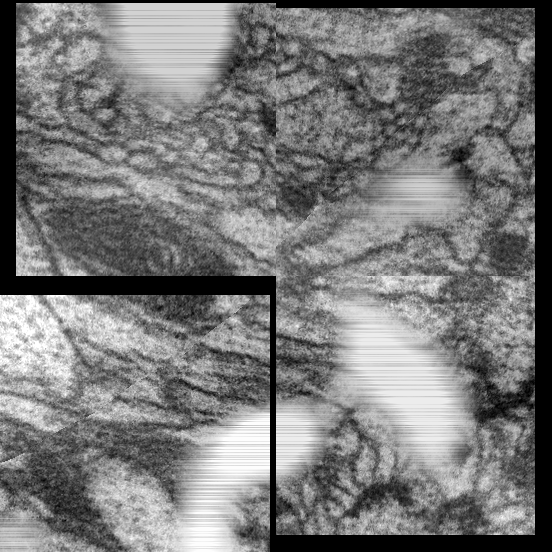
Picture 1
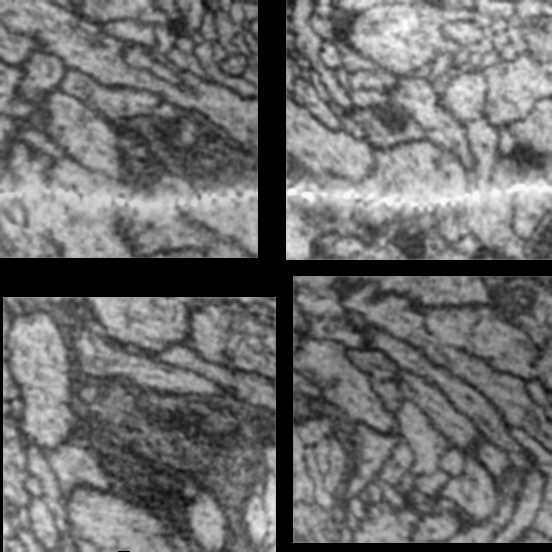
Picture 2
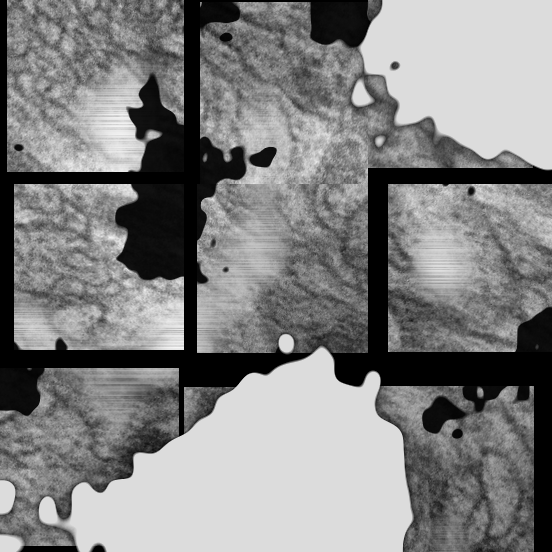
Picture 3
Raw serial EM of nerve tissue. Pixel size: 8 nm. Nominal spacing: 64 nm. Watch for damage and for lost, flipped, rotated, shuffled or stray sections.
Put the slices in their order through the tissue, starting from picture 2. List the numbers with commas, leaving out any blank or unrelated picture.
2, 3, 1

